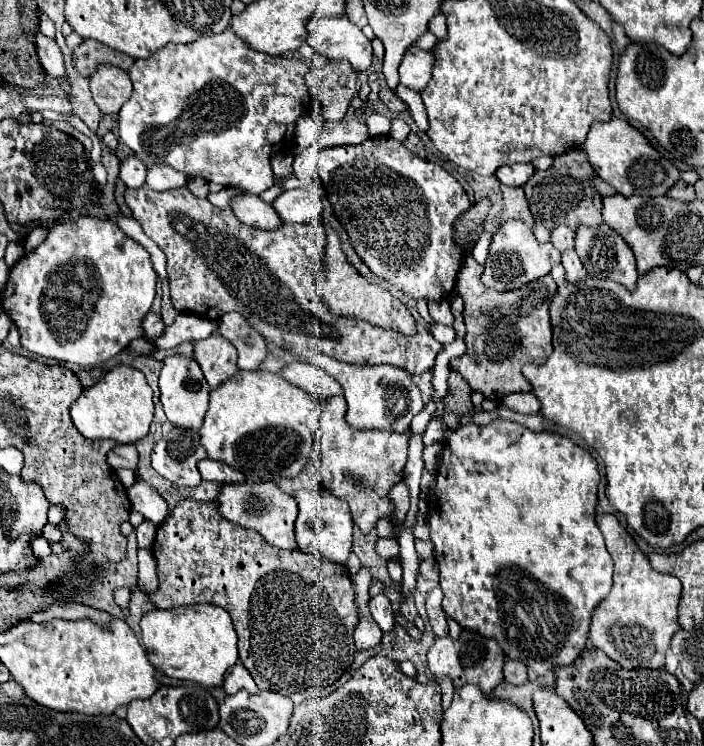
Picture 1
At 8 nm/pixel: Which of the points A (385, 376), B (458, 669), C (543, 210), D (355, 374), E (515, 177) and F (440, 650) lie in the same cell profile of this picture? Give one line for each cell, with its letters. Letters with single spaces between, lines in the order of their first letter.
A D
B F
C
E

